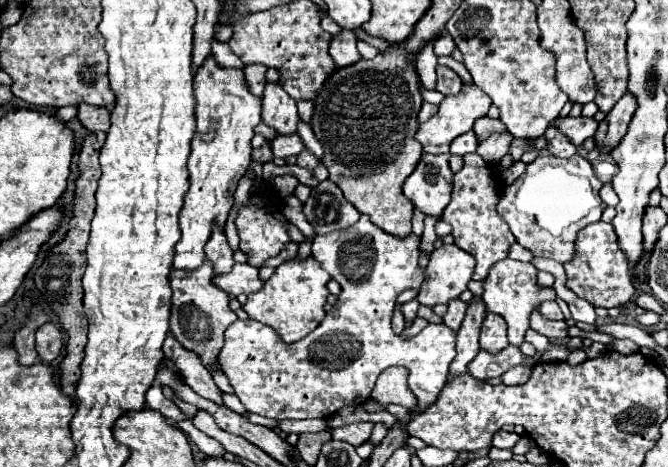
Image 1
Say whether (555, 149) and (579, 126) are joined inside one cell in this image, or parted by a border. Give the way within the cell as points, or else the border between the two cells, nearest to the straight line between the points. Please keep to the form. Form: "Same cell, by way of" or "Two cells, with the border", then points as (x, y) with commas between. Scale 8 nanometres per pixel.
Two cells, with the border (552, 125), (555, 126), (556, 129), (562, 131), (562, 133), (566, 135), (566, 137), (570, 139), (570, 141), (576, 147), (578, 147)

